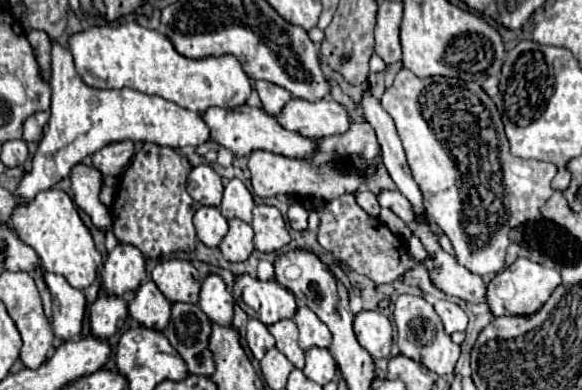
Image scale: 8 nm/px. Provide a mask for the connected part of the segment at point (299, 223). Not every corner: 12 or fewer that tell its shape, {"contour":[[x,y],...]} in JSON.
{"contour":[[293,203],[287,217],[293,229],[307,229],[307,211]]}

